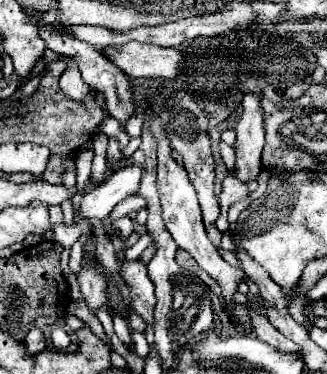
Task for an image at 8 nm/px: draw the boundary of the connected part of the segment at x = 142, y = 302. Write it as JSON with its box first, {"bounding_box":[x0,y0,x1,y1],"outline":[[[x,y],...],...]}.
{"bounding_box":[120,261,156,345],"outline":[[[124,261],[122,269],[120,269],[122,277],[126,279],[128,287],[130,287],[130,295],[132,295],[132,305],[136,309],[136,313],[146,321],[146,339],[152,345],[152,313],[156,307],[156,297],[154,297],[154,285],[152,279],[148,277],[146,267],[140,261]]]}

